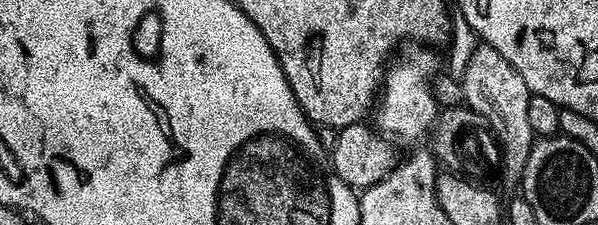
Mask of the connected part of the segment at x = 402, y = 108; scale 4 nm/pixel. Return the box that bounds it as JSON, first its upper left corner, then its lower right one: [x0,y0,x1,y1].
[374,42,438,137]

